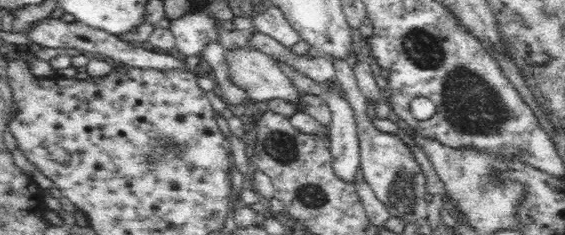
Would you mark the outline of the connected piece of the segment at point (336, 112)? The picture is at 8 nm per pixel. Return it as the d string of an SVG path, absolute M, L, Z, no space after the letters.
M331 89L323 97L333 117L328 128L331 131L329 140L334 174L351 184L360 167L360 143L354 112L337 89Z

